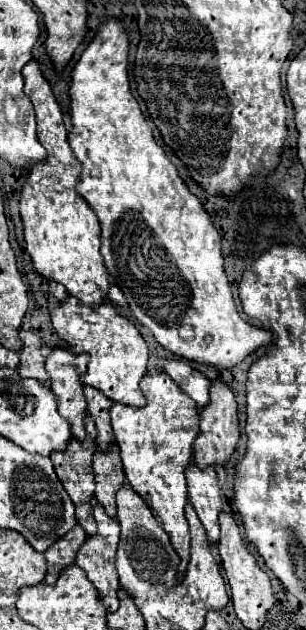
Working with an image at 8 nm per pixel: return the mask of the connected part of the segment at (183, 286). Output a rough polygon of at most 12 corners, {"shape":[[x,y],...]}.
{"shape":[[105,17],[71,73],[77,193],[133,317],[229,369],[271,343]]}

